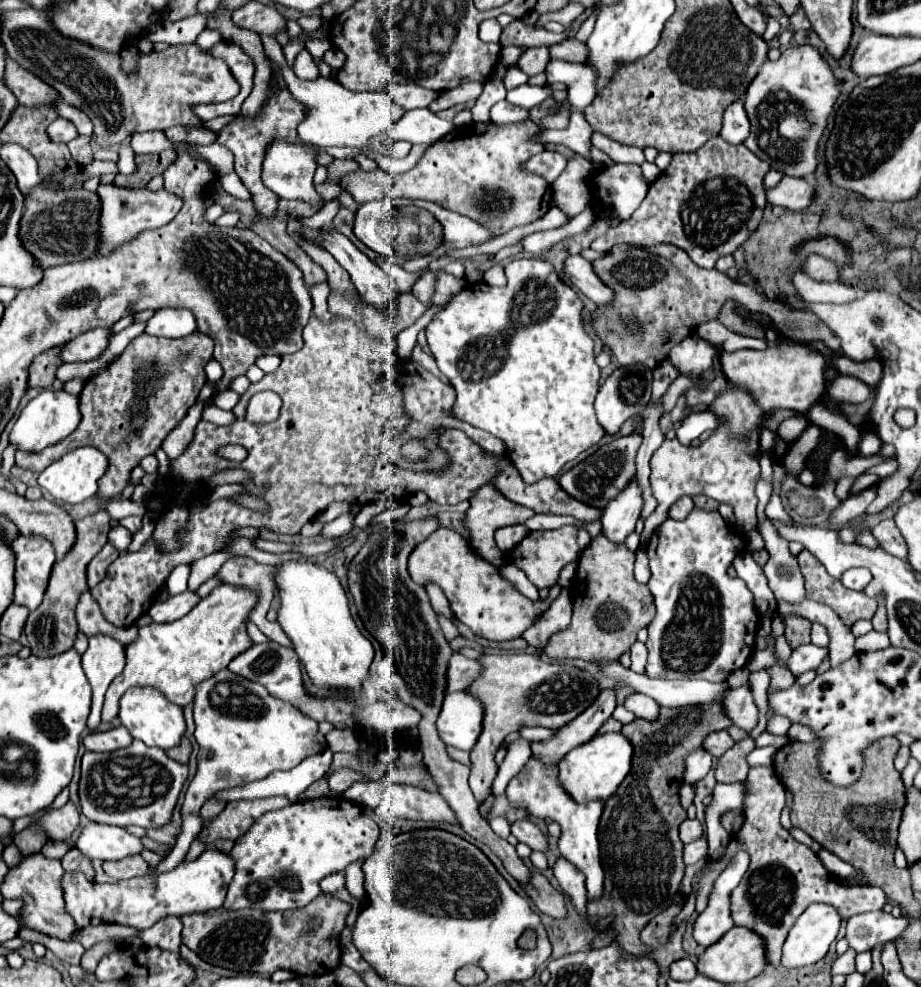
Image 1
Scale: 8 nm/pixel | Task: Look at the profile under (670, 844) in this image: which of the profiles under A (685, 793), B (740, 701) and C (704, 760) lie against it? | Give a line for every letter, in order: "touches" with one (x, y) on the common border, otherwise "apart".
A: touches (678, 797)
B: touches (724, 713)
C: touches (684, 762)

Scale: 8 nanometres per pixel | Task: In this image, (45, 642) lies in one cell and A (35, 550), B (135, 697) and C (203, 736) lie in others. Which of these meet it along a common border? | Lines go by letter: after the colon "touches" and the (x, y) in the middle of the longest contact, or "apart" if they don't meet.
A: touches (45, 589)
B: apart
C: apart

